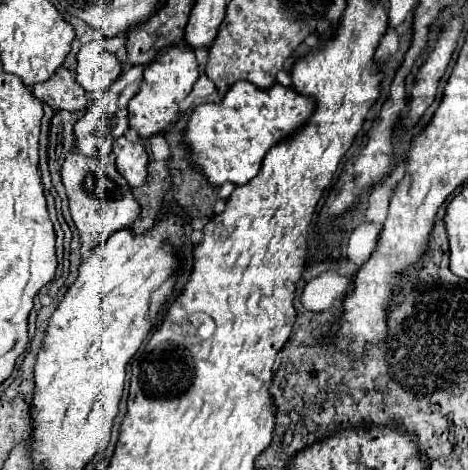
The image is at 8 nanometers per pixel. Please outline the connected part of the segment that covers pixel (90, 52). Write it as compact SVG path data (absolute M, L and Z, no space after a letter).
M90 42L78 52L76 80L86 92L104 92L120 76L118 58L100 46L100 42Z

